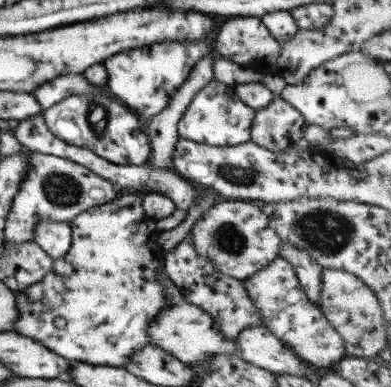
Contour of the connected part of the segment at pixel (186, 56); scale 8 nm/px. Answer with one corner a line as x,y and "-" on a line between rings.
159,42
151,46
133,48
127,52
119,52
103,60
107,69
108,90
133,111
144,123
151,122
153,116
168,108
173,94
179,86
189,78
197,60
209,54
209,44
203,42

